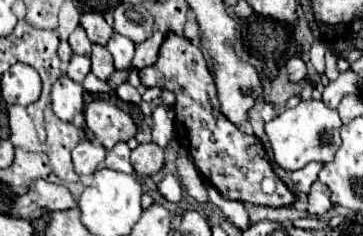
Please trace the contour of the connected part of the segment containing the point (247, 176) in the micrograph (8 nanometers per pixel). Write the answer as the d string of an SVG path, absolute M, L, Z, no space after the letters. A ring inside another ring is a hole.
M168 35L166 43L160 47L158 61L140 71L140 81L144 87L164 87L176 95L176 137L184 145L194 161L198 171L210 181L224 197L236 199L242 203L256 203L266 207L286 207L294 203L294 193L286 187L284 181L276 177L270 167L270 159L264 151L264 145L256 135L246 135L234 123L230 123L218 111L218 97L214 91L214 79L208 71L208 63L200 47L192 45L188 39L178 35ZM264 177L276 179L276 191L264 195L260 191L260 181Z

